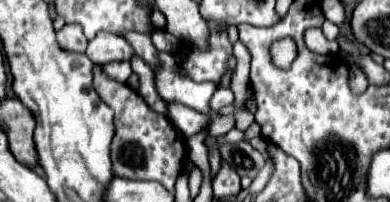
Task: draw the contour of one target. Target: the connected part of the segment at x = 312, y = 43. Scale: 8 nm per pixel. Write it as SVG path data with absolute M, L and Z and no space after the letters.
M321 29L305 31L305 43L307 43L309 51L319 53L319 55L337 55L337 51L339 51L337 41L327 41Z

